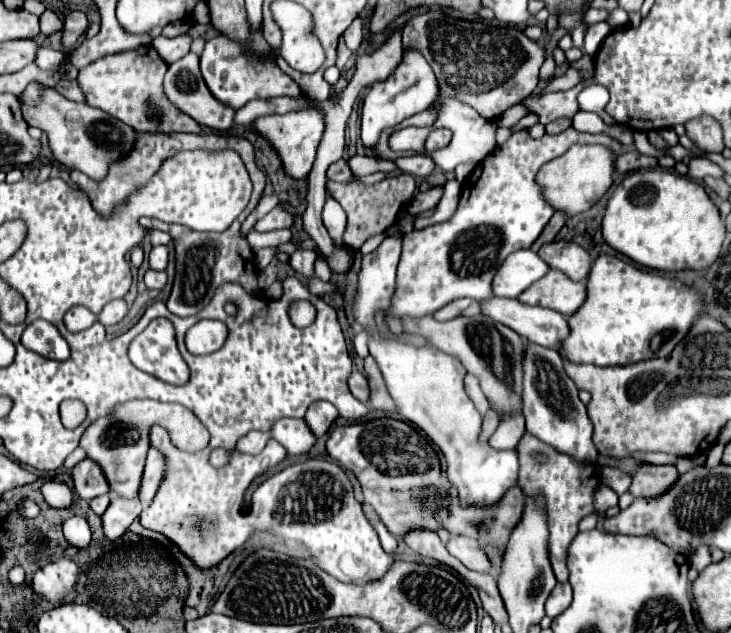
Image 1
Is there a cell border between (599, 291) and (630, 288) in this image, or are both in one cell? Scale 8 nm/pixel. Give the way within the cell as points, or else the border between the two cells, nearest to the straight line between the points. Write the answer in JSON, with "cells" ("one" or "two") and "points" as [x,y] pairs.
{"cells":"one","points":[[624,295]]}

